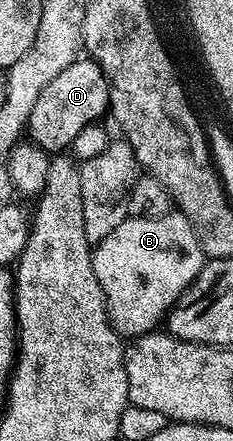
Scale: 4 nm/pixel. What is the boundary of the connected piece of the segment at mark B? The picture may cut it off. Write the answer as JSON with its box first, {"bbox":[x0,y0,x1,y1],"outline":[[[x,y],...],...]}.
{"bbox":[91,211,206,339],"outline":[[[179,211],[161,217],[125,216],[118,227],[95,242],[91,252],[108,322],[124,339],[153,332],[179,299],[180,292],[198,276],[206,260],[192,224]]]}

